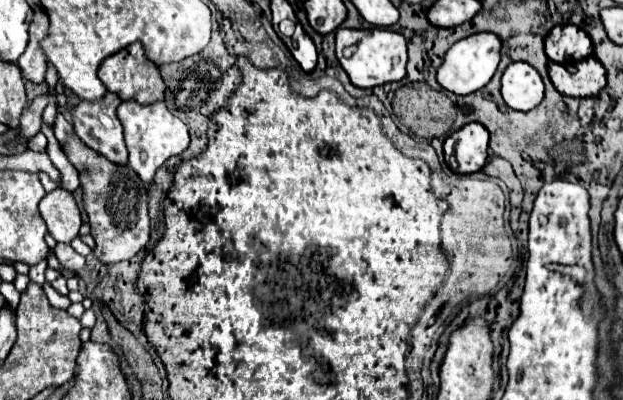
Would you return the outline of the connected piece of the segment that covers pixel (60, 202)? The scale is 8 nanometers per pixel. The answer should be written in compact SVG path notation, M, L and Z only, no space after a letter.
M55 189L47 193L39 205L39 211L55 241L71 243L79 235L81 211L73 195L65 189Z

